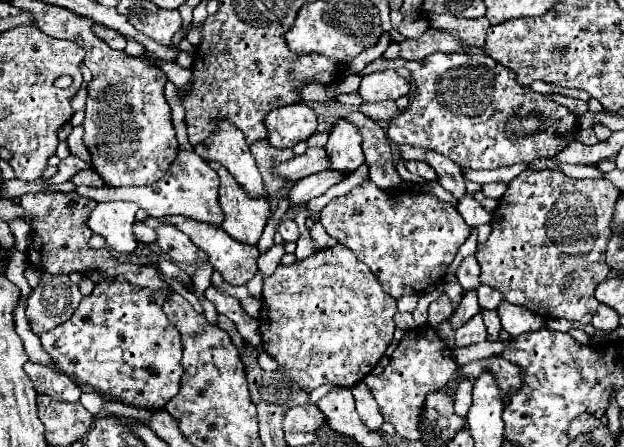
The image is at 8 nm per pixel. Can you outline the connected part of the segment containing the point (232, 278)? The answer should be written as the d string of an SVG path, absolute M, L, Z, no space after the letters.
M146 216L142 220L142 224L150 226L150 228L158 228L160 224L172 224L176 226L180 232L188 234L190 240L208 254L208 260L210 264L222 274L222 278L228 282L228 284L234 284L234 286L242 286L246 284L258 270L256 266L256 256L260 256L258 248L256 246L250 246L250 244L240 244L238 240L232 240L232 236L228 236L222 228L216 228L212 224L204 224L204 222L196 222L196 220L190 220L186 216L162 216L162 218L154 218L154 216Z

